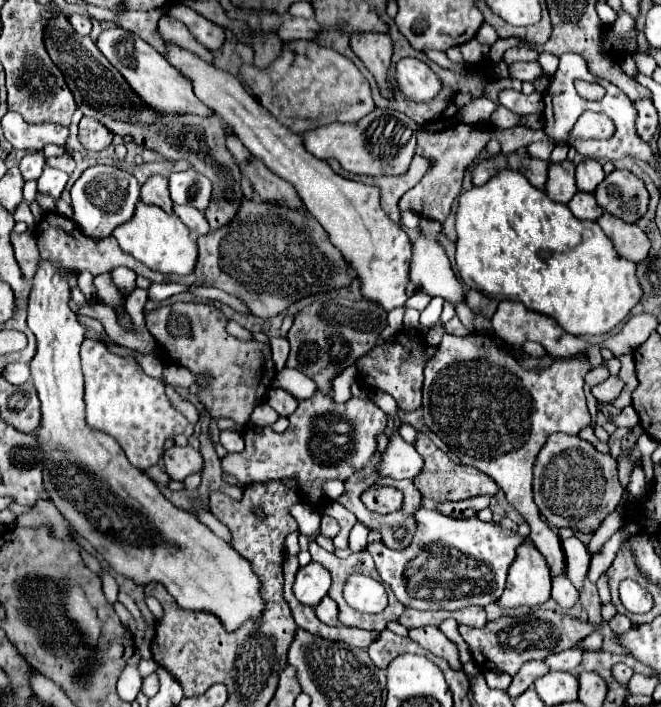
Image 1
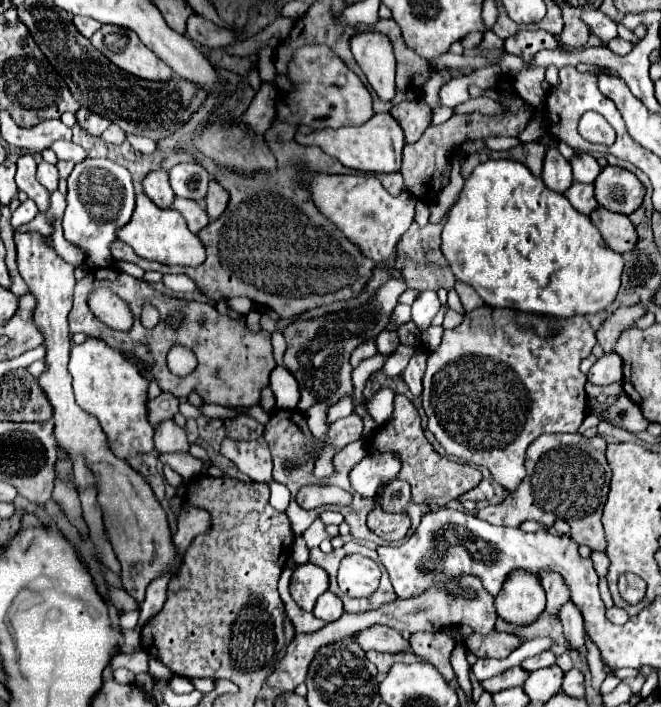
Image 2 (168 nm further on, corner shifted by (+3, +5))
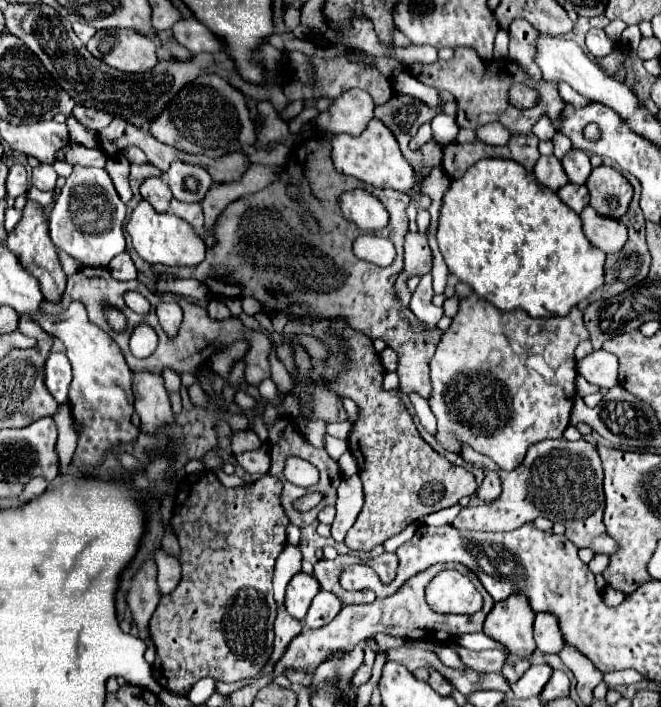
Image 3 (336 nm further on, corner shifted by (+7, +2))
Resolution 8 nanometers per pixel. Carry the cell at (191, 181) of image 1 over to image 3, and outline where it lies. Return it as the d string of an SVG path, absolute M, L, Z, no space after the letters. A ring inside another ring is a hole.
M174 161L166 171L166 179L172 195L186 203L202 201L208 189L214 185L210 173L204 167L184 161Z

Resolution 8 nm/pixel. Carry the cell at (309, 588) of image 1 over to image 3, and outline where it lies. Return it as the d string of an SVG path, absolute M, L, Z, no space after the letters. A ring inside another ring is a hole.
M300 571L298 575L294 575L290 579L290 583L286 587L286 601L284 601L286 611L294 619L302 621L318 591L320 591L320 583L316 583L316 579L312 575L306 575Z

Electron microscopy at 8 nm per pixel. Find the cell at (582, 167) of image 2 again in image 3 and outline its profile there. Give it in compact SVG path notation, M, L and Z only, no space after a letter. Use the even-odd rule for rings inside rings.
M572 149L568 151L564 157L562 157L562 167L570 179L570 183L576 183L576 185L582 185L586 183L592 167L590 167L590 159L584 151L580 149Z

